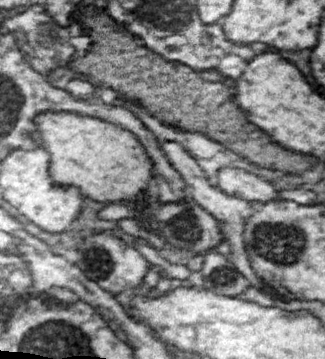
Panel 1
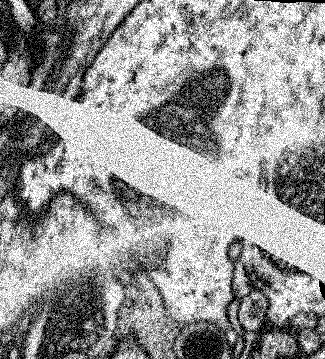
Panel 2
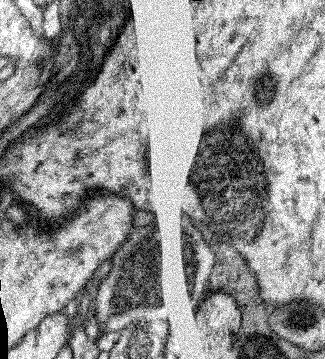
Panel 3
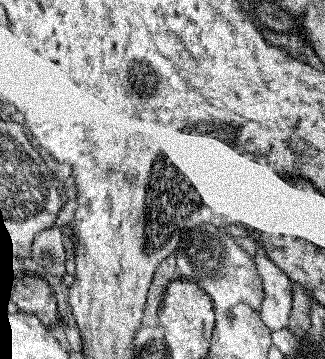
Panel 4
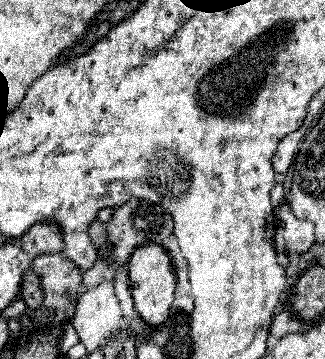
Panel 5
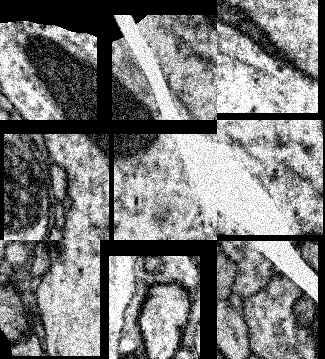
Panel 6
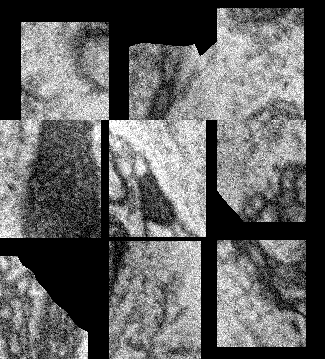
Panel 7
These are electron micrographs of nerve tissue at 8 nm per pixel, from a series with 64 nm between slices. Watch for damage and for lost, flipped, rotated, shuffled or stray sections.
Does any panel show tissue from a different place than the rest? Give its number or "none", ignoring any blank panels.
1

